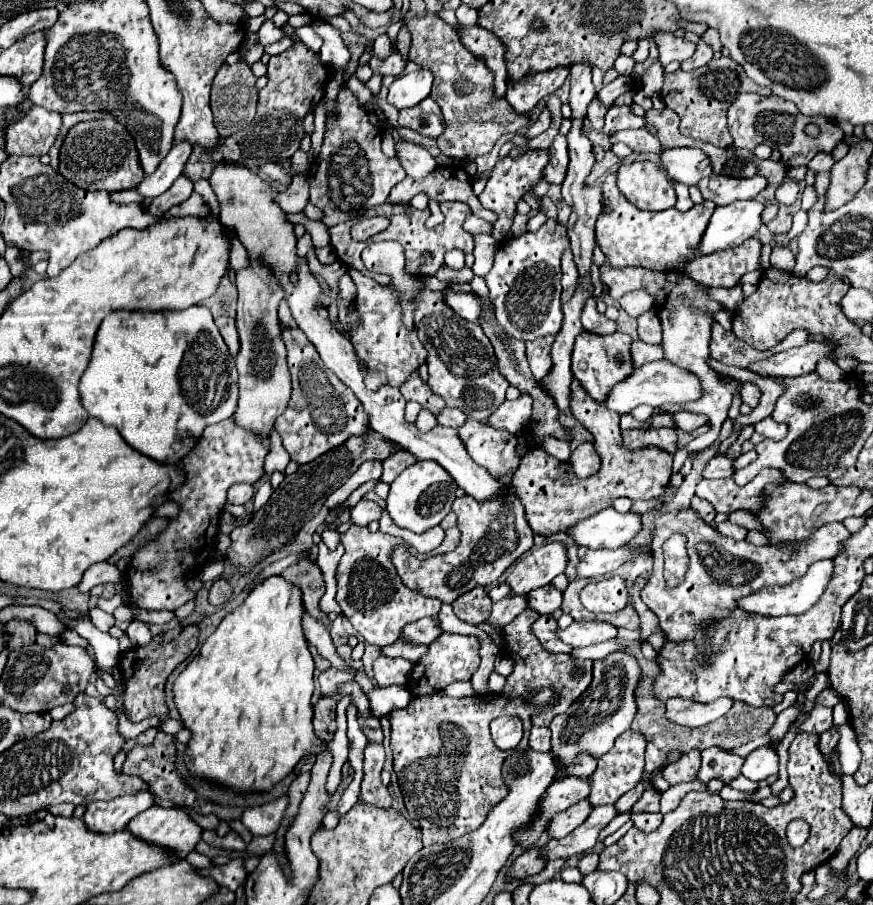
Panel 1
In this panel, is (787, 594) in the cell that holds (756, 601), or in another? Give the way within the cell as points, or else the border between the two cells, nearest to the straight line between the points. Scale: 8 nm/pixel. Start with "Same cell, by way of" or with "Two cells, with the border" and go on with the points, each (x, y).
Same cell, by way of (772, 599)

